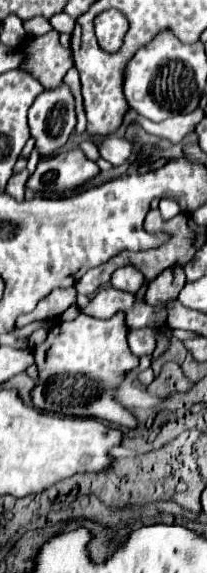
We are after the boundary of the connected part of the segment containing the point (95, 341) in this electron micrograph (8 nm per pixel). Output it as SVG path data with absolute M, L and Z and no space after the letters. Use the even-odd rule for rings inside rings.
M115 313L111 319L95 319L79 315L75 321L61 321L49 329L49 337L41 347L35 347L35 365L39 367L39 385L33 389L33 403L39 411L73 415L73 417L97 417L117 423L121 427L135 427L137 419L113 401L111 389L115 389L125 371L139 365L127 343L127 323L123 313Z

